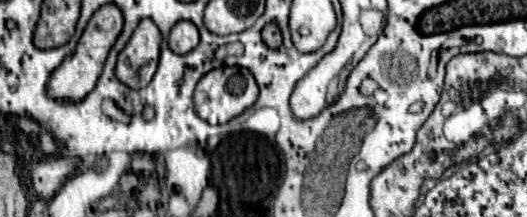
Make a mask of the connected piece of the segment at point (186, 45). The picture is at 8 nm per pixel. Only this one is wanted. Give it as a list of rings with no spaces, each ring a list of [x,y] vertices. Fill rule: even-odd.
[[[182,20],[172,28],[168,44],[174,54],[188,54],[190,50],[194,50],[198,46],[198,40],[200,40],[198,28],[194,24]]]

